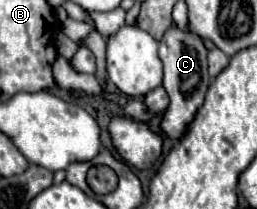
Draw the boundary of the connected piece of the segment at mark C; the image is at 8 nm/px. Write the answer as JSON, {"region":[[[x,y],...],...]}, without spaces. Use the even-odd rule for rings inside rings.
{"region":[[[175,25],[169,27],[169,31],[163,35],[159,41],[159,57],[165,67],[163,75],[163,87],[169,95],[169,105],[163,113],[163,119],[159,123],[161,133],[169,139],[179,141],[189,123],[193,121],[197,109],[203,105],[205,91],[209,87],[209,73],[207,73],[207,49],[203,45],[203,39],[189,33],[189,31],[179,31]]]}

